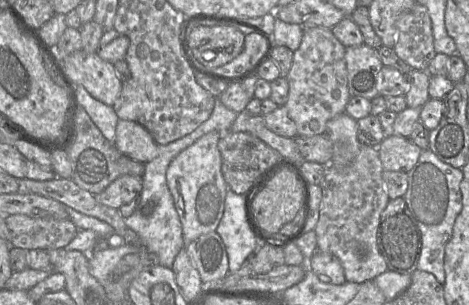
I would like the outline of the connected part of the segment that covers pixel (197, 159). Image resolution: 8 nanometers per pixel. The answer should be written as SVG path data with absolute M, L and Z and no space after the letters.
M217 131L203 135L192 145L181 151L171 161L166 172L167 185L182 225L185 247L201 235L216 231L223 216L228 186L221 171L221 154L218 149L218 141L221 136L222 134Z

